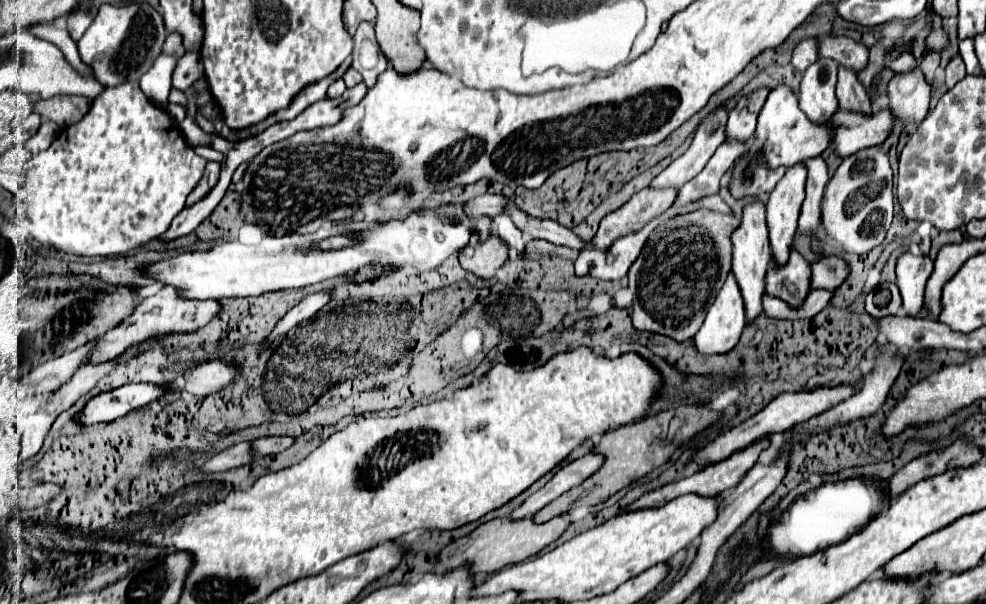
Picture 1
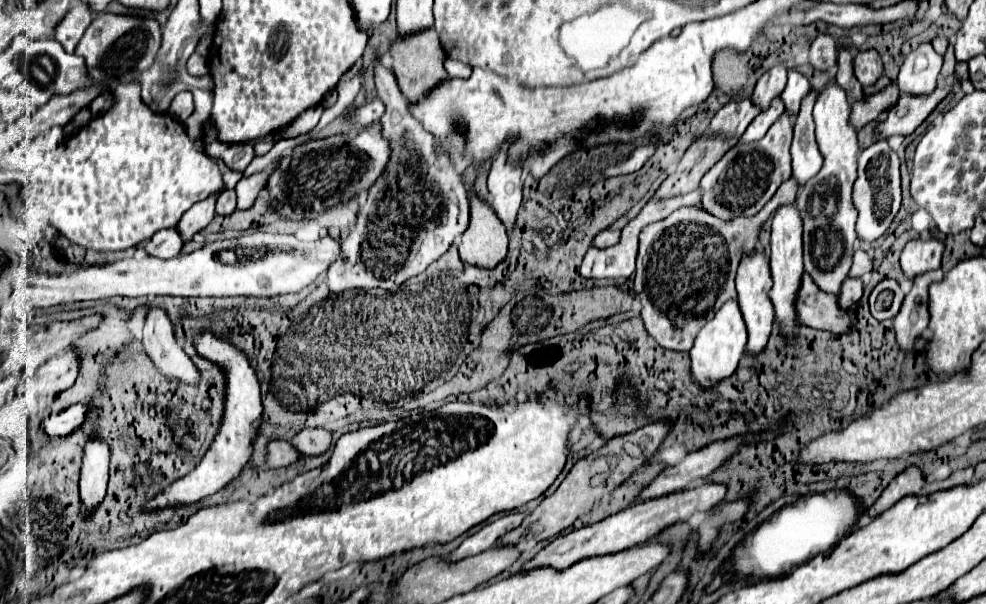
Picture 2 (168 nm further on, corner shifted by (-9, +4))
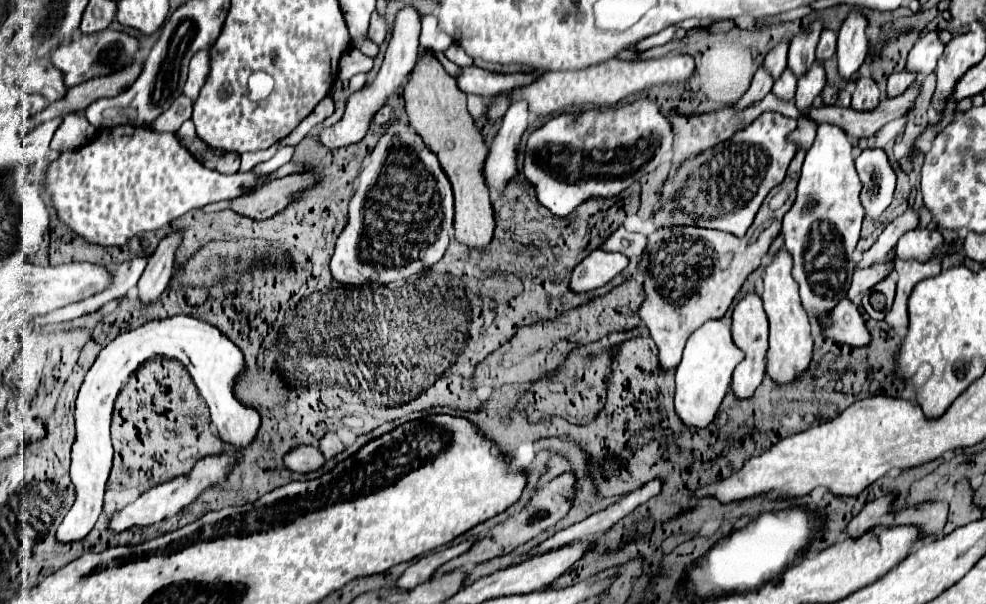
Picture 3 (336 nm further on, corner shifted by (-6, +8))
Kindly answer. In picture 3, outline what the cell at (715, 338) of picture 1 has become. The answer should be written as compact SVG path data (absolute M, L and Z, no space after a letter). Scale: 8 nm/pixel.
M713 318L697 328L685 346L683 360L677 366L677 392L675 392L675 410L687 426L705 428L717 414L717 408L727 394L733 368L741 362L743 352L737 348L731 336L731 324L725 318Z

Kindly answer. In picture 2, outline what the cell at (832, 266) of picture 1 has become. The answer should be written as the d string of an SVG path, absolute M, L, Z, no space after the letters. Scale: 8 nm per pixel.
M856 250L856 252L854 252L854 264L852 264L850 276L852 276L852 278L864 276L866 272L872 272L872 266L874 266L874 258L868 256L864 250Z

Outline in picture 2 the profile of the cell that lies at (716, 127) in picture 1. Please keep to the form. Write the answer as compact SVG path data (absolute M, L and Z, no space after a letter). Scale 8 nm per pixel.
M750 100L730 102L724 108L718 110L718 114L712 118L708 132L718 132L724 136L742 136L748 124L760 114L760 108Z

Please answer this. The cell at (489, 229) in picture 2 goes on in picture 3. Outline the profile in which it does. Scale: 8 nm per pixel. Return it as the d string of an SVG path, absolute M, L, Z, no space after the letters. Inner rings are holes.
M427 50L417 58L417 64L409 74L409 82L403 90L403 100L411 126L417 128L421 138L425 138L431 150L441 158L441 166L453 182L455 240L469 248L487 248L495 234L495 212L489 198L489 188L483 180L483 162L489 148L485 146L475 120L467 110L467 94L457 86L457 80L443 70L435 54ZM449 140L453 142L451 148L447 146Z

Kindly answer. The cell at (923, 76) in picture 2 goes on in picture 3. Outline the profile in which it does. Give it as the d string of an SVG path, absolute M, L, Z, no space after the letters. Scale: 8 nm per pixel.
M927 32L923 38L917 40L917 44L911 48L907 56L907 72L913 74L931 74L937 66L937 58L941 56L943 42L939 42L935 32Z

